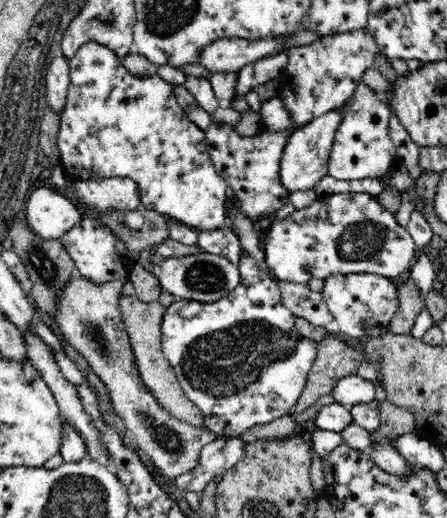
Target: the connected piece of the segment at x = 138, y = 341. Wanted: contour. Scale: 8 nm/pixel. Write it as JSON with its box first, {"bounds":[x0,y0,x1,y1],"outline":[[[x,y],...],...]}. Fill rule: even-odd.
{"bounds":[118,297,206,427],"outline":[[[134,297],[133,299],[121,299],[118,306],[129,336],[135,367],[138,369],[146,390],[154,395],[162,409],[166,409],[177,419],[195,427],[206,427],[202,412],[183,391],[177,376],[174,374],[172,365],[161,349],[161,324],[165,313],[164,305],[158,299],[152,302],[144,302],[140,301],[138,297]]]}

